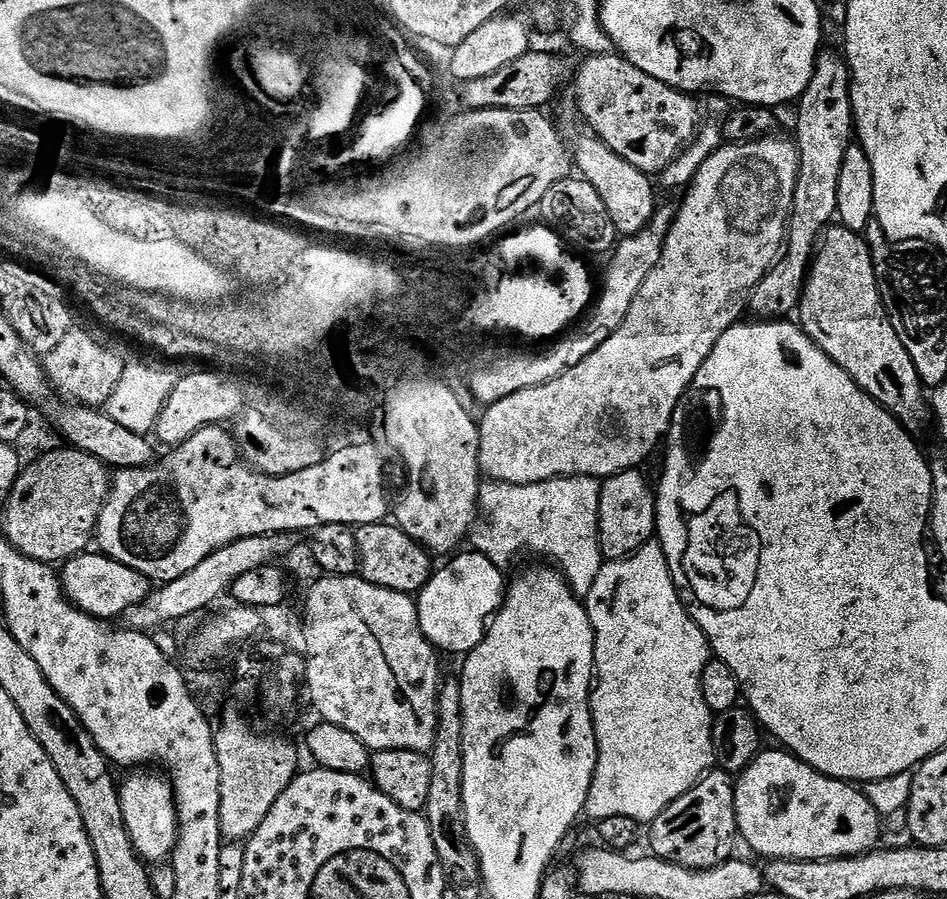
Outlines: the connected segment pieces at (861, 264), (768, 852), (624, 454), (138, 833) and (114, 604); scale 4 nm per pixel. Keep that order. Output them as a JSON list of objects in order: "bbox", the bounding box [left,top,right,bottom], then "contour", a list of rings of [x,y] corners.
[{"bbox":[798,226,930,434],"contour":[[[843,226],[824,229],[808,268],[804,293],[800,295],[798,323],[804,333],[834,363],[842,366],[861,390],[899,420],[903,428],[919,434],[924,423],[927,420],[929,423],[930,400],[926,387],[920,381],[915,360],[907,353],[880,301],[871,250],[861,233]]]},{"bbox":[734,750,882,860],"contour":[[[768,750],[761,751],[759,756],[754,757],[751,762],[748,763],[748,767],[744,769],[743,772],[739,773],[734,780],[734,799],[736,801],[736,831],[738,833],[739,839],[745,840],[758,855],[764,856],[768,860],[819,860],[821,858],[835,858],[837,856],[859,856],[861,852],[865,851],[869,847],[868,840],[876,840],[880,836],[880,822],[882,822],[882,816],[876,812],[874,806],[865,798],[863,791],[855,783],[849,782],[847,780],[835,780],[832,776],[827,776],[822,774],[818,770],[814,770],[809,766],[809,764],[803,764],[797,756],[792,755],[791,752],[787,750],[776,750],[780,752],[768,752]]]},{"bbox":[479,134,798,484],"contour":[[[780,134],[761,136],[758,140],[748,140],[744,144],[724,142],[716,152],[710,154],[698,169],[691,184],[683,193],[684,201],[680,204],[680,212],[675,213],[671,228],[668,229],[668,237],[664,240],[662,258],[658,258],[658,266],[646,274],[646,282],[642,282],[642,290],[634,298],[626,318],[598,346],[589,356],[580,356],[577,364],[573,363],[558,378],[554,378],[545,384],[539,384],[526,390],[518,390],[498,402],[487,405],[483,409],[484,417],[479,417],[480,426],[480,471],[488,480],[501,480],[507,484],[541,484],[547,480],[556,480],[560,476],[594,476],[607,478],[625,472],[631,468],[639,469],[640,463],[655,450],[661,447],[662,441],[667,437],[668,427],[672,416],[676,413],[676,407],[684,393],[693,387],[698,370],[702,362],[714,350],[718,338],[733,324],[741,319],[746,312],[748,297],[752,295],[752,288],[762,282],[762,278],[775,264],[777,256],[784,247],[784,238],[788,227],[788,215],[792,212],[794,186],[798,176],[798,154],[796,145],[791,139],[783,140]]]},{"bbox":[119,770,180,861],"contour":[[[136,770],[119,785],[122,818],[130,838],[134,842],[136,852],[141,860],[167,861],[171,857],[180,827],[176,822],[176,800],[171,785],[161,776],[148,774],[146,770]]]},{"bbox":[62,550,150,622],"contour":[[[92,550],[73,556],[63,568],[62,583],[65,596],[77,608],[98,620],[108,622],[113,619],[111,616],[123,617],[124,612],[138,606],[150,593],[150,581],[147,576],[138,570],[130,570],[130,566],[122,566],[122,562],[111,560],[109,556],[97,554]]]}]

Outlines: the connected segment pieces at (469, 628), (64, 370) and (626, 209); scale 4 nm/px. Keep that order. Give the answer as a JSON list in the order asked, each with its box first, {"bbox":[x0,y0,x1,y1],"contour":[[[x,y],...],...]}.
[{"bbox":[415,550,505,654],"contour":[[[475,550],[467,551],[453,555],[445,568],[437,567],[426,586],[415,597],[422,634],[441,653],[467,654],[475,650],[488,631],[492,617],[504,602],[505,573],[494,566],[494,562],[486,558],[486,554]]]},{"bbox":[42,326,126,409],"contour":[[[73,326],[62,342],[47,356],[43,357],[42,367],[48,375],[48,383],[65,396],[72,404],[82,404],[86,408],[99,409],[107,405],[110,394],[122,382],[122,374],[126,367],[116,352],[111,352],[104,344],[99,344],[84,328]]]},{"bbox":[570,131,658,236],"contour":[[[583,131],[570,140],[570,153],[575,171],[586,182],[590,182],[594,190],[598,190],[598,198],[602,198],[617,233],[633,236],[635,232],[641,232],[658,211],[657,189],[654,187],[653,177],[638,170],[638,166],[630,166],[626,158],[614,154],[614,150],[610,150],[610,146],[606,146],[606,142],[602,142],[602,138],[595,132]]]}]

